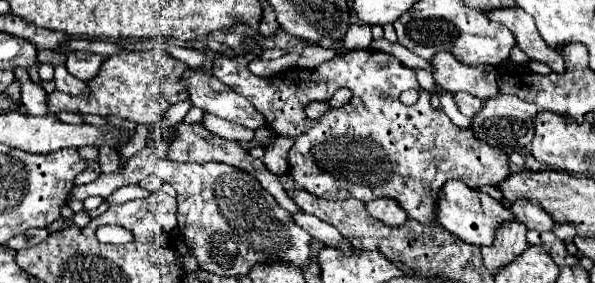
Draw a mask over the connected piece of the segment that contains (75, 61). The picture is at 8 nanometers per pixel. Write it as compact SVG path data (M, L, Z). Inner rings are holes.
M70 52L66 60L68 72L84 82L90 82L100 72L100 66L102 66L102 56L90 52Z

